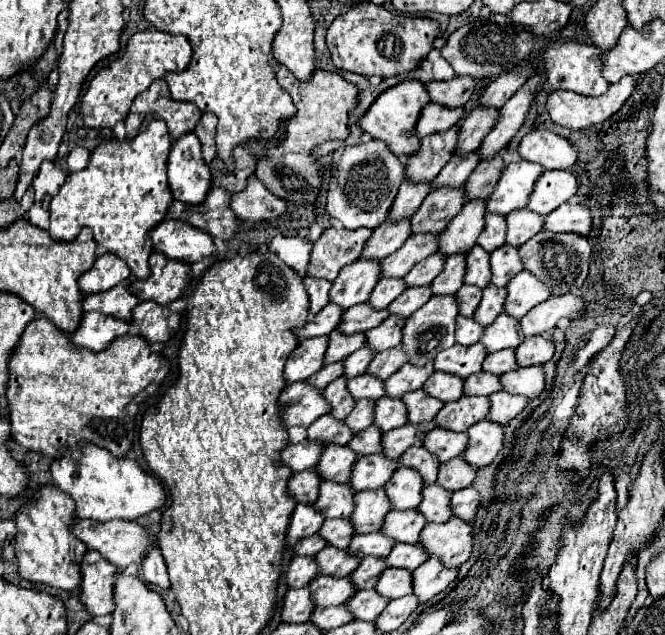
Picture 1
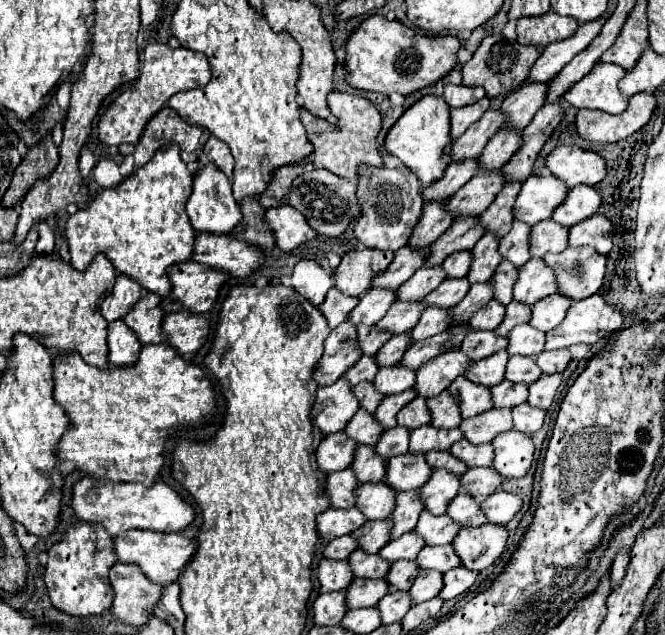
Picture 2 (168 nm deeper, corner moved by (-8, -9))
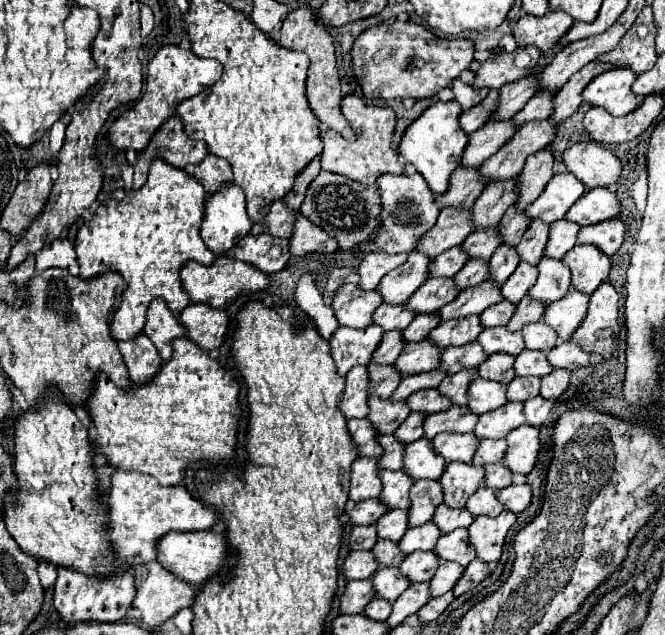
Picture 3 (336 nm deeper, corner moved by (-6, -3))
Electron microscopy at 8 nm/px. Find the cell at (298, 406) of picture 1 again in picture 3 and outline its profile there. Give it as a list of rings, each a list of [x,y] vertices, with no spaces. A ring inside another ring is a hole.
[[[355,366],[345,376],[345,394],[341,398],[341,412],[347,418],[367,418],[369,414],[369,368],[367,366]]]

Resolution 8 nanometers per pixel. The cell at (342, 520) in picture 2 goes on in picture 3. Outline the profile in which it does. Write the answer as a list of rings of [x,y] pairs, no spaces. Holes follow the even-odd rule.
[[[369,498],[357,502],[357,506],[351,510],[351,524],[375,524],[383,514],[387,514],[389,508],[379,498]]]

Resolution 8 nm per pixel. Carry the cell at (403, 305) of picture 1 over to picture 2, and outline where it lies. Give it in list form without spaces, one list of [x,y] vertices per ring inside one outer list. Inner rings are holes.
[[[457,278],[457,280],[443,280],[441,286],[437,286],[431,294],[427,294],[421,304],[423,306],[439,306],[439,308],[449,308],[461,302],[461,298],[467,294],[469,282],[467,278]]]

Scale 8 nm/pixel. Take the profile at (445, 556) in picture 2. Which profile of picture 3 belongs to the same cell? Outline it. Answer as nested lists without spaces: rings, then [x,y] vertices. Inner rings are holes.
[[[457,528],[449,534],[443,534],[439,538],[439,544],[435,546],[435,554],[441,560],[451,560],[463,566],[467,566],[473,558],[477,558],[475,548],[469,544],[467,528]]]

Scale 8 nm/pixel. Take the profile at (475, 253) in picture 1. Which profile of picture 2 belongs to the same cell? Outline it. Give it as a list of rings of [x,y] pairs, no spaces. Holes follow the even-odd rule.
[[[501,262],[491,276],[493,296],[501,304],[509,304],[513,300],[513,282],[517,280],[517,268],[511,262]]]

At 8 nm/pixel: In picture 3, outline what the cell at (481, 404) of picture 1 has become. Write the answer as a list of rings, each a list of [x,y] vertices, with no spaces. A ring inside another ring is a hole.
[[[507,402],[503,408],[495,412],[485,412],[479,416],[479,424],[475,426],[475,434],[481,438],[505,438],[511,430],[525,424],[523,404],[521,402]]]

